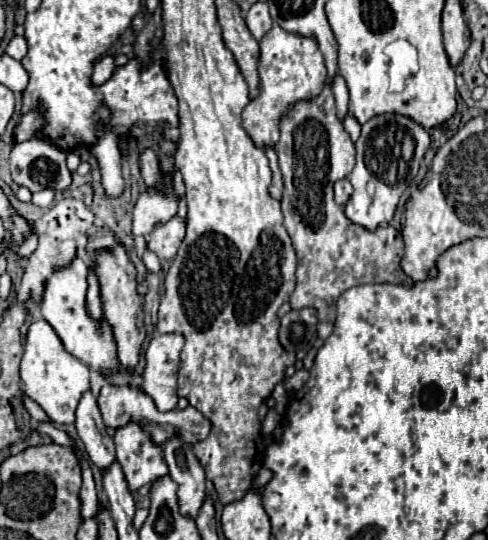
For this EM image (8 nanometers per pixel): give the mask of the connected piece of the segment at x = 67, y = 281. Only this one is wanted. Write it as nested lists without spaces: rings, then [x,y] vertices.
[[[77,257],[67,269],[55,271],[45,283],[43,301],[41,301],[41,313],[43,313],[43,319],[61,337],[65,349],[71,355],[81,359],[89,369],[99,371],[99,373],[103,373],[109,379],[113,371],[119,371],[117,349],[115,349],[113,333],[111,333],[111,327],[107,325],[107,321],[97,323],[97,321],[91,321],[91,317],[87,317],[87,309],[85,309],[87,271],[89,271],[89,267],[87,267],[87,263],[81,257]]]

